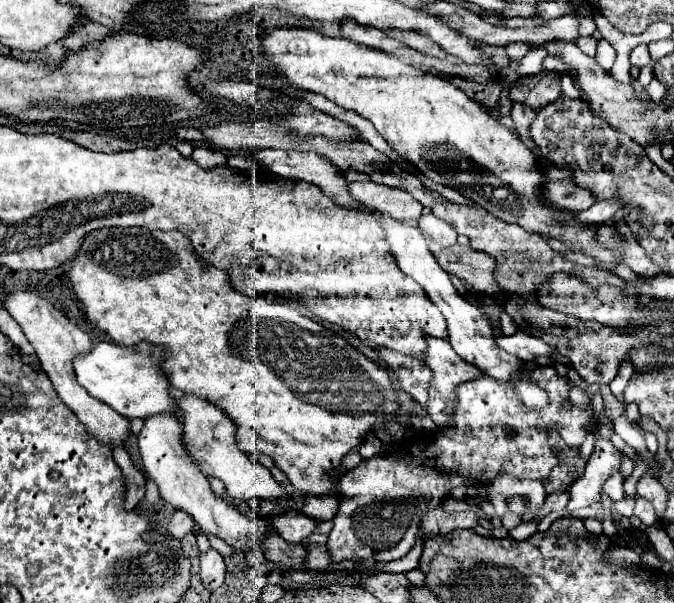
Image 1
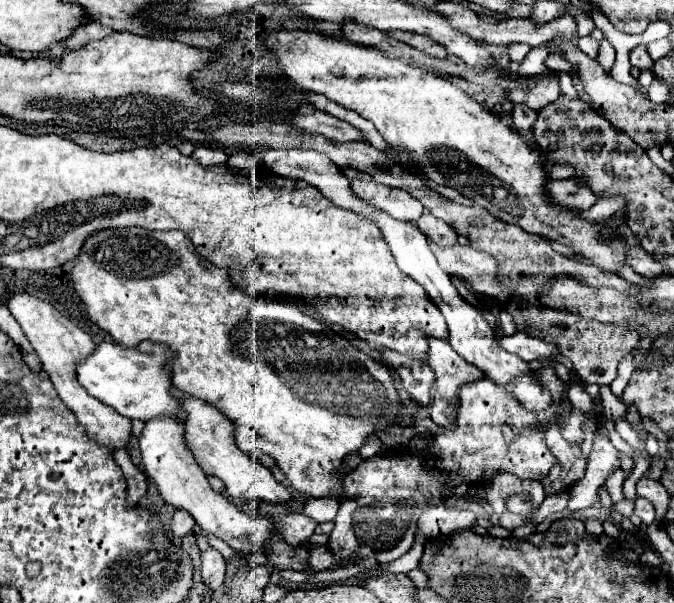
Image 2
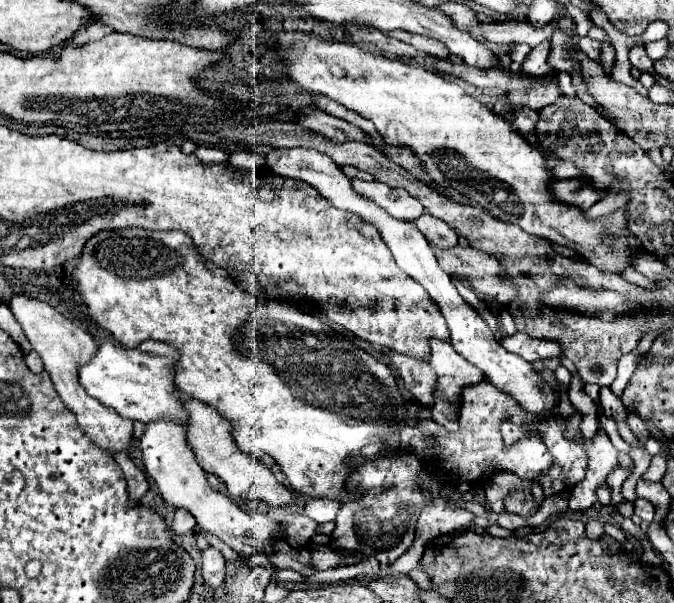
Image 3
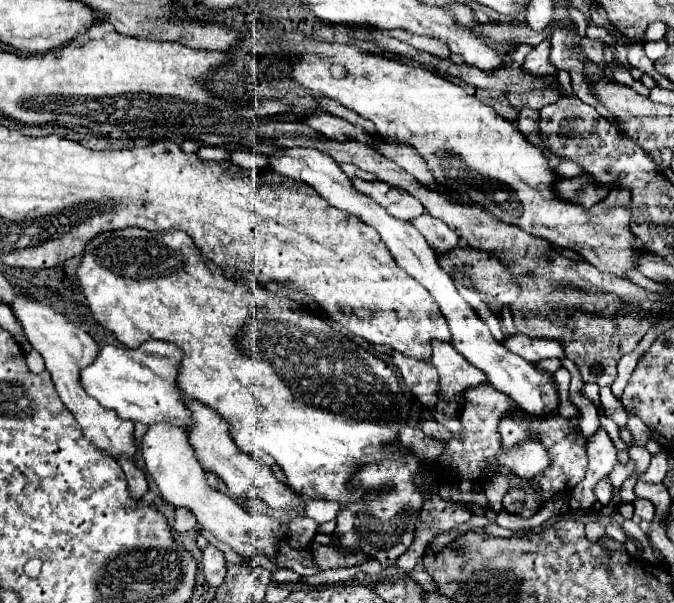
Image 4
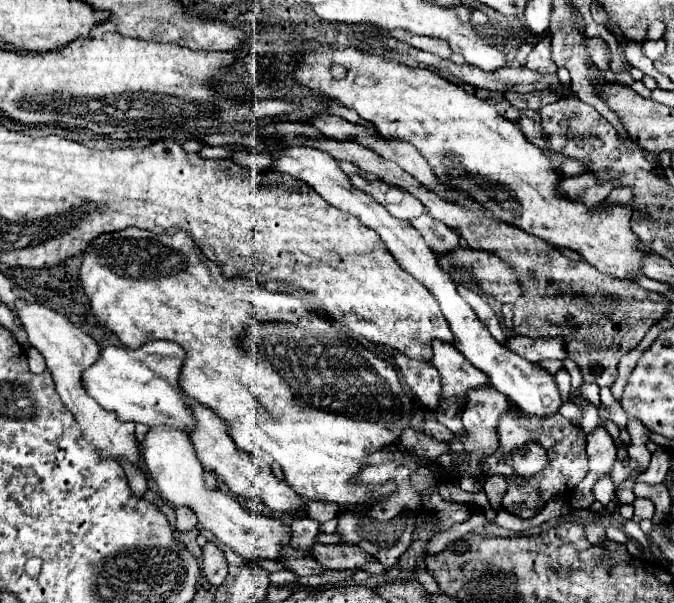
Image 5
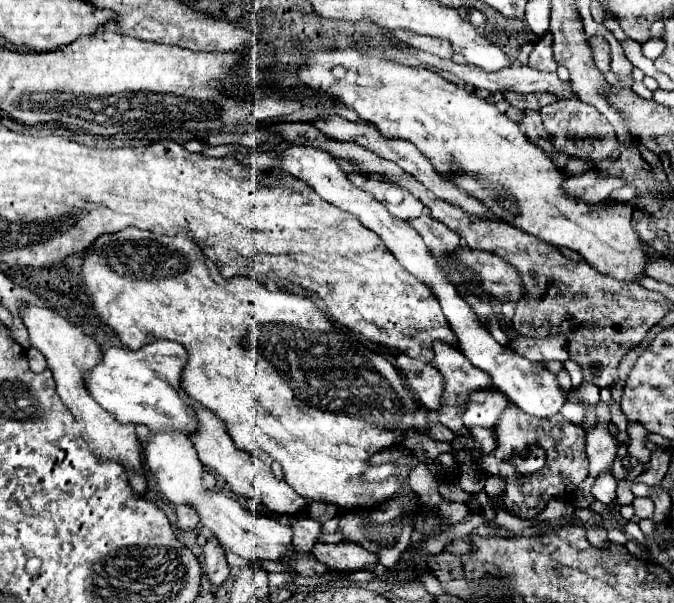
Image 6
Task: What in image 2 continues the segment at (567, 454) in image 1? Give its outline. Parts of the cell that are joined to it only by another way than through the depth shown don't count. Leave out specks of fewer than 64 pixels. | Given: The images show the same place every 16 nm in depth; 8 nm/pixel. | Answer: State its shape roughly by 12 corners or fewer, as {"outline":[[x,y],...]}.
{"outline":[[560,424],[540,430],[556,464],[540,479],[546,496],[584,476],[580,444],[562,438]]}

